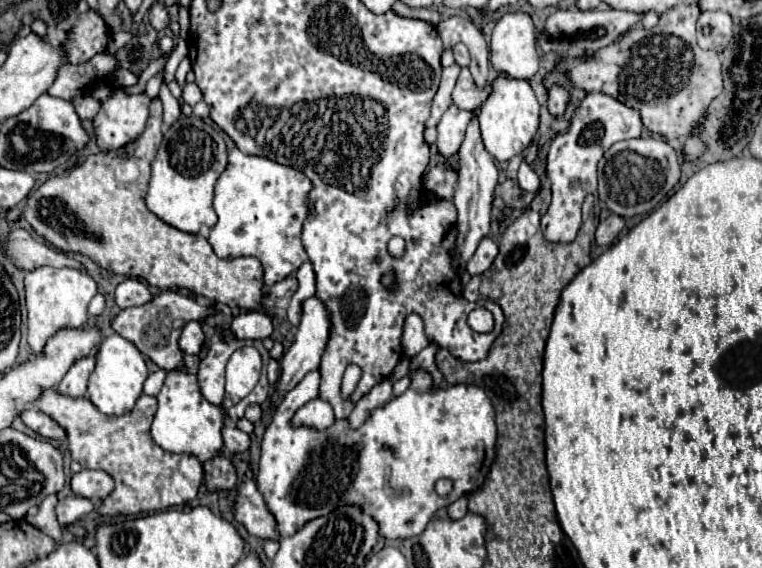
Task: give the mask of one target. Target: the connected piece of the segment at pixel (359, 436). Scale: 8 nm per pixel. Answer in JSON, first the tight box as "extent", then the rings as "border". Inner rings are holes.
{"extent":[255,371,497,539],"border":[[[312,371],[311,387],[293,387],[291,393],[283,397],[261,441],[261,461],[255,481],[267,503],[267,509],[277,521],[277,531],[281,537],[293,535],[307,521],[331,513],[337,505],[361,505],[371,517],[377,519],[379,535],[387,539],[415,537],[427,527],[437,509],[451,505],[461,495],[483,485],[495,459],[497,427],[495,411],[481,387],[451,385],[447,389],[431,391],[431,377],[425,371],[417,371],[413,373],[413,387],[375,409],[365,425],[357,431],[349,429],[347,421],[335,421],[335,425],[327,431],[293,427],[289,419],[301,405],[319,395],[319,381],[319,371]],[[383,445],[389,445],[391,449],[387,451]],[[439,479],[453,481],[453,491],[447,497],[439,497],[435,493],[435,483]]]}

